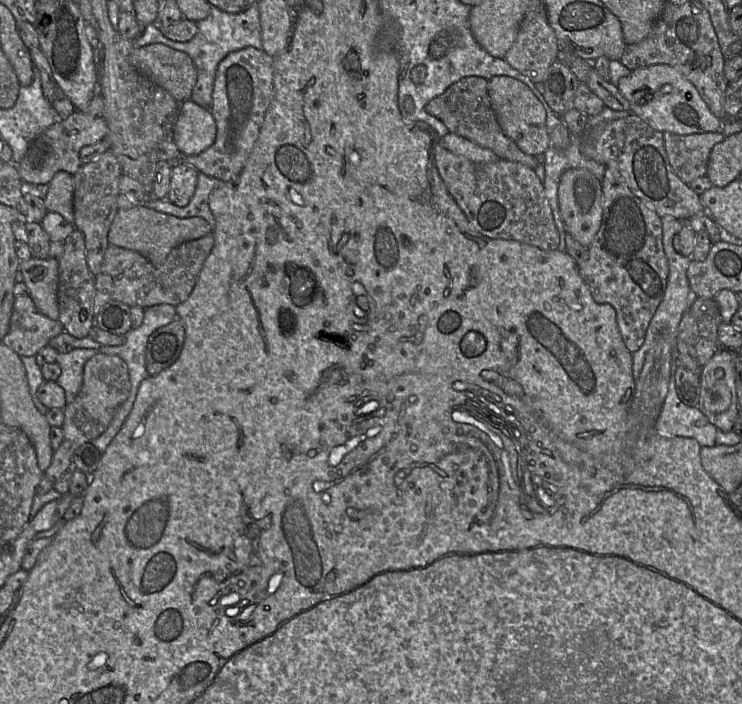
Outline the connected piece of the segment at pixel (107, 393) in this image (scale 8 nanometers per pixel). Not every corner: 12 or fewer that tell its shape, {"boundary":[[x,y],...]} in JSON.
{"boundary":[[97,352],[63,409],[63,440],[44,472],[55,483],[99,437],[131,389],[126,362]]}

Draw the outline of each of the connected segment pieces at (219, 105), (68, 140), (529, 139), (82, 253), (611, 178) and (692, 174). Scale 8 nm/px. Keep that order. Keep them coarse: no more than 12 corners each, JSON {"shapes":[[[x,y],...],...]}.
{"shapes":[[[246,47],[218,65],[214,143],[173,164],[228,182],[274,96],[274,58]],[[96,94],[41,132],[16,165],[24,184],[49,184],[83,165],[80,151],[106,138]],[[516,78],[488,79],[504,133],[524,153],[550,147],[547,113]],[[75,229],[59,259],[64,331],[82,339],[94,325],[96,276]],[[616,167],[579,274],[627,349],[667,287],[661,217]],[[664,132],[672,170],[686,184],[706,176],[721,132]]]}

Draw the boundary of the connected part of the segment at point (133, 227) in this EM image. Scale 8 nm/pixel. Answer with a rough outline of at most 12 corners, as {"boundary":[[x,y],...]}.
{"boundary":[[145,204],[119,209],[111,245],[161,265],[180,244],[211,233],[201,217]]}

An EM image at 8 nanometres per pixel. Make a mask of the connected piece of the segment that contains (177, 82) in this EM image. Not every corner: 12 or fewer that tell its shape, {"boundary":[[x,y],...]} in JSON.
{"boundary":[[159,43],[134,47],[130,63],[178,103],[190,99],[197,68]]}

